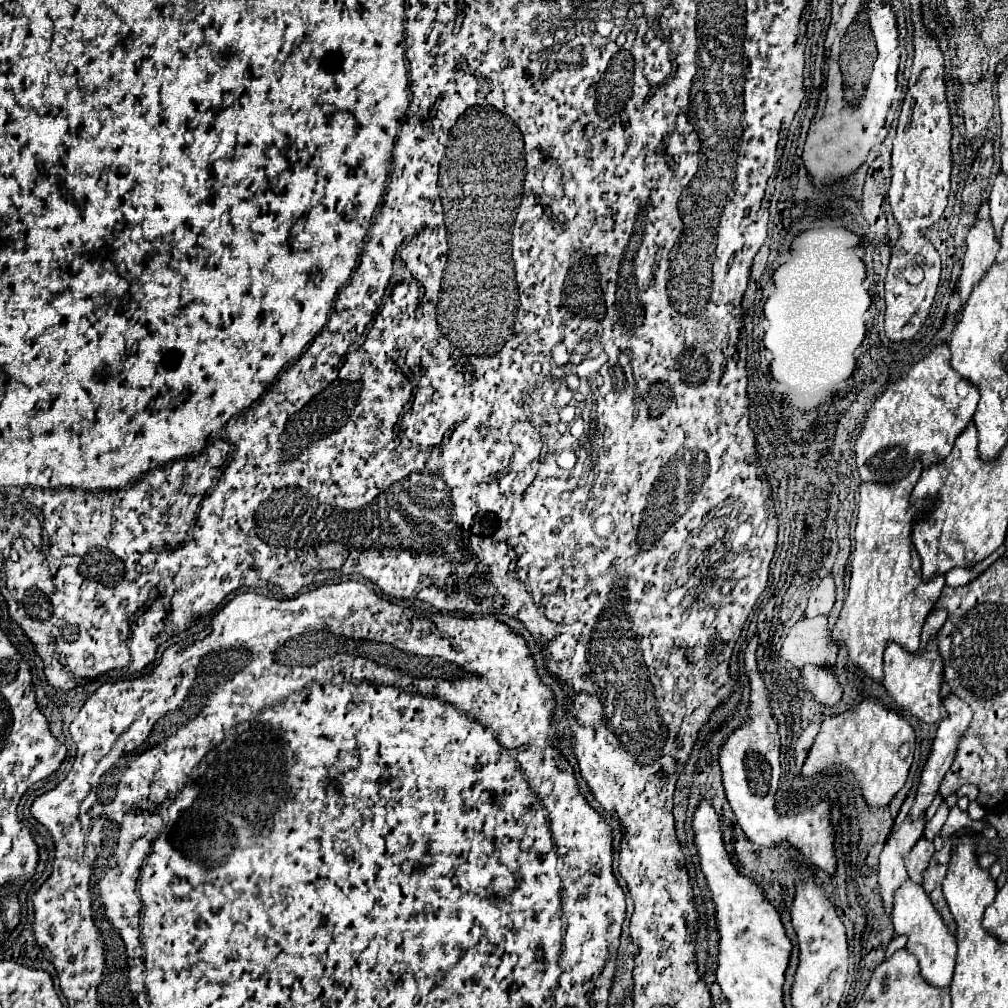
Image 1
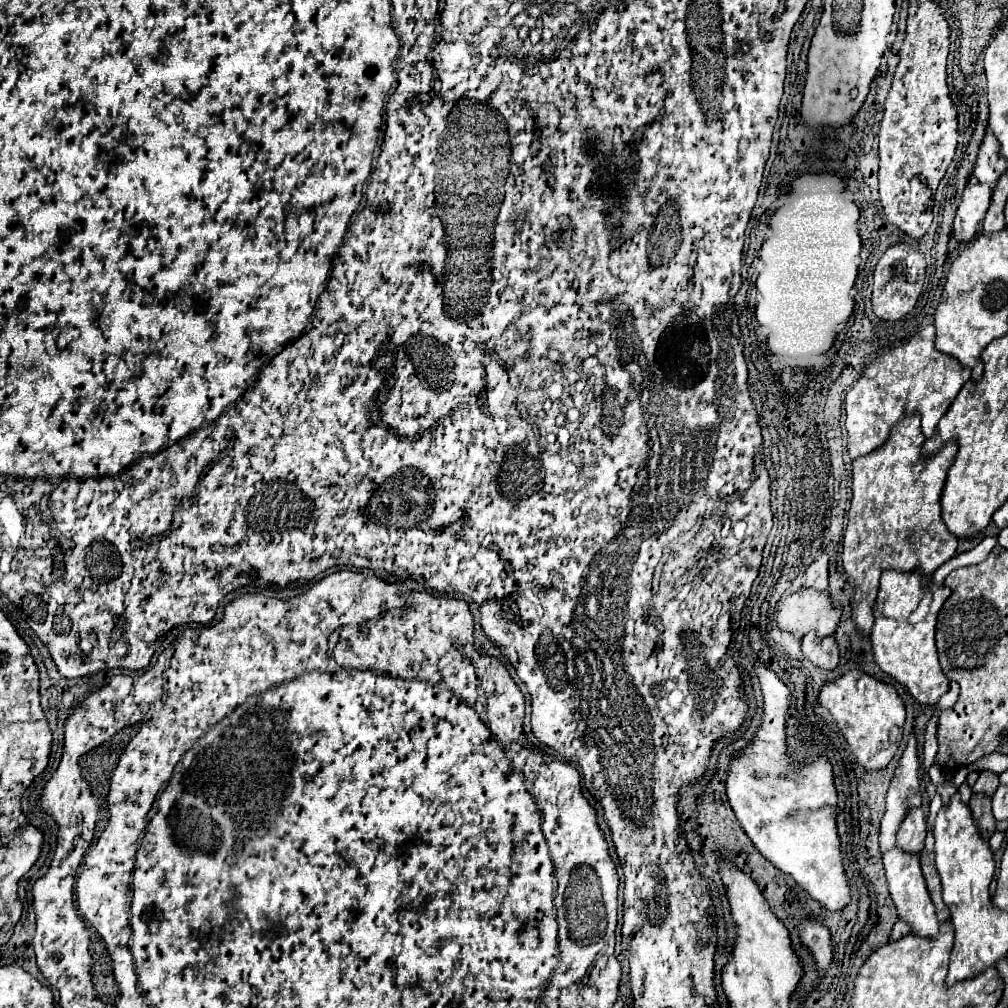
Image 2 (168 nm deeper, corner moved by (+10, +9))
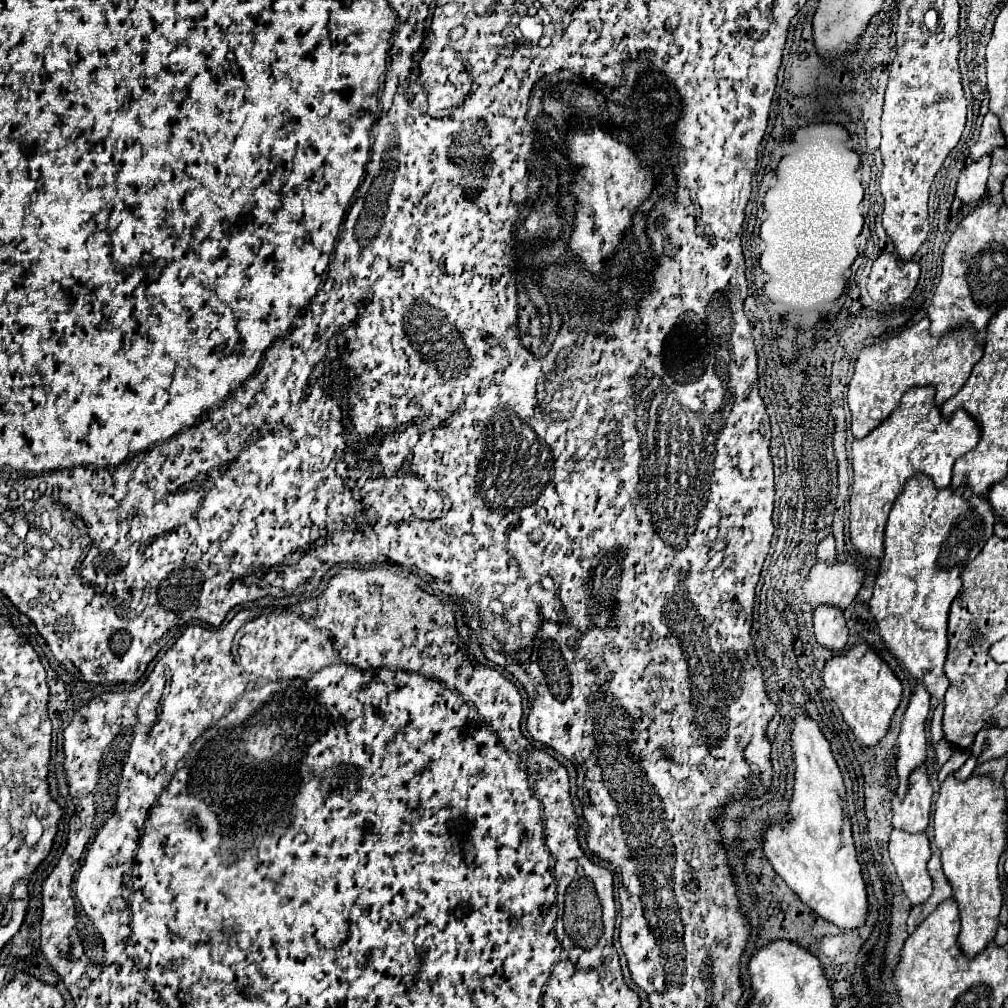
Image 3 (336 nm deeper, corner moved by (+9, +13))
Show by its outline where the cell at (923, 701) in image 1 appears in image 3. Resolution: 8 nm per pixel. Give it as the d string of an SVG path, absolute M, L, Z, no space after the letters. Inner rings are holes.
M917 476L905 484L905 490L899 494L897 502L887 520L885 528L885 558L881 562L873 598L871 598L871 614L873 614L881 638L887 650L907 668L907 672L915 678L915 682L923 684L931 698L939 704L945 696L949 680L943 672L945 658L947 658L947 634L945 622L947 612L961 588L959 572L967 562L971 562L981 548L985 546L987 538L993 536L993 510L985 498L971 498L969 502L961 498L963 490L943 488L935 490L929 478Z

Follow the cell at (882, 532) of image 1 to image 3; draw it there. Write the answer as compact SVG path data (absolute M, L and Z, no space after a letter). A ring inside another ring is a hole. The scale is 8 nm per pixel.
M917 386L909 390L899 410L893 412L881 426L861 440L853 440L853 490L851 490L851 546L861 558L883 558L883 538L889 512L903 492L905 484L915 474L925 474L937 488L947 488L951 482L953 462L977 446L977 424L969 414L957 410L957 414L945 422L935 406L935 390Z

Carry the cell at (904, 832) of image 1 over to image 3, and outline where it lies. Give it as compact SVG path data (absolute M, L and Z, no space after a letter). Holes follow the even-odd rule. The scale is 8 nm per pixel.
M917 686L907 712L903 716L901 734L899 734L899 748L897 748L897 798L905 798L909 790L909 776L915 768L925 762L927 756L927 740L925 740L925 720L931 708L931 698L923 686Z

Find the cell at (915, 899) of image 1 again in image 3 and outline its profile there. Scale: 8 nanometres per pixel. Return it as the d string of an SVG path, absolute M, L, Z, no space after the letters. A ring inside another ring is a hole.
M893 830L889 838L889 856L909 902L913 906L927 902L931 896L931 876L927 874L931 848L927 836L923 832L905 834Z

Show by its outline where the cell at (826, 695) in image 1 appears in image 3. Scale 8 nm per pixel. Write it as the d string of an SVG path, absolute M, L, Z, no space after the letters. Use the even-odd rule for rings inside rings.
M821 606L821 608L815 608L813 612L813 632L815 632L815 640L817 644L841 654L847 646L847 626L845 626L845 618L843 618L843 612L841 610L833 610L831 606Z

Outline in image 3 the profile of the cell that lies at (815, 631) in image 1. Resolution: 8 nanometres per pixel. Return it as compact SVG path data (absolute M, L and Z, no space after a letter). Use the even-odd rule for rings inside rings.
M849 562L839 564L815 564L801 586L801 594L813 608L829 604L845 610L857 596L865 578L865 570Z

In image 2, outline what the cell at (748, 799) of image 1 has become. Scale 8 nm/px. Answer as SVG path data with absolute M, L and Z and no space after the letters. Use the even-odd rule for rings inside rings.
M762 664L756 666L756 674L760 678L764 694L764 722L754 742L738 756L738 760L732 760L732 768L726 778L730 806L736 812L736 818L742 824L746 836L752 840L752 844L760 850L760 854L766 860L770 860L780 872L792 876L792 880L798 882L798 886L806 890L812 896L812 900L820 902L826 910L840 912L850 904L852 896L842 866L840 836L836 830L838 804L832 766L826 756L818 756L806 762L794 762L786 756L786 714L790 708L790 690L772 670L764 668Z

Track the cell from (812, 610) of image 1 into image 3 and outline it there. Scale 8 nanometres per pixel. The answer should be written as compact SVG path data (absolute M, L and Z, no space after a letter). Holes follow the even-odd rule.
M831 534L823 538L821 544L817 546L817 562L825 562L825 564L835 562L835 538Z

